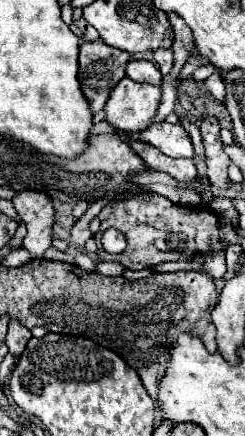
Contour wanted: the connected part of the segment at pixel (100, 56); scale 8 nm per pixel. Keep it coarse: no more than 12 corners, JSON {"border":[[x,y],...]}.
{"border":[[80,46],[78,80],[92,116],[124,78],[128,52]]}

